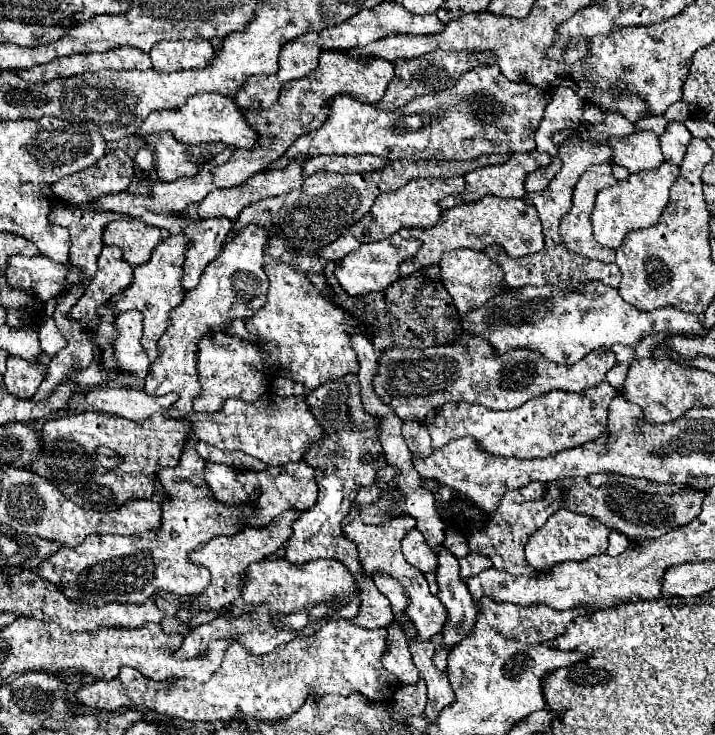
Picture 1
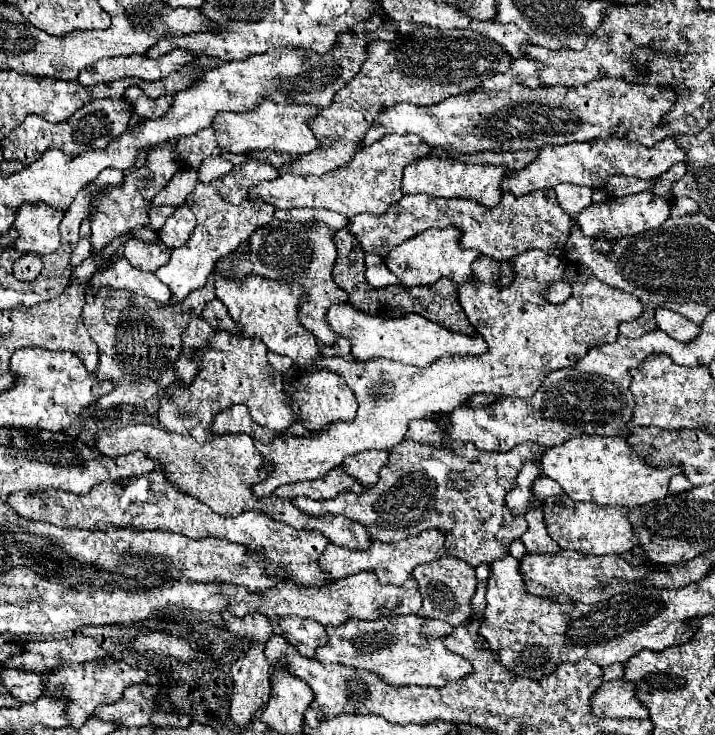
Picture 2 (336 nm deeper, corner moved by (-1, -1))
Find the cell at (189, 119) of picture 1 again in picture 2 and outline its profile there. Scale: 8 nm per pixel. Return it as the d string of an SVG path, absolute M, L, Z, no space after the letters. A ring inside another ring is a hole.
M265 100L261 106L245 114L233 114L233 112L217 114L213 122L213 130L221 150L231 154L269 148L269 150L281 150L281 152L291 152L295 156L301 156L319 148L319 140L309 128L309 120L313 120L317 114L319 114L319 108L315 106L299 106L299 104L289 106L289 104L273 104Z

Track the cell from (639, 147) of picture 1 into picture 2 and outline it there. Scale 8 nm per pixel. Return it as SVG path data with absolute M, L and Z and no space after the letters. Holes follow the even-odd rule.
M605 138L605 140L591 140L591 142L571 142L565 146L545 146L541 148L539 156L523 170L517 170L513 176L503 180L503 190L513 192L517 196L535 192L535 190L549 190L561 182L575 184L575 186L589 186L589 188L604 188L609 176L637 176L641 180L657 178L659 174L667 172L673 164L685 162L686 153L673 138L665 138L655 146L647 148L637 142L621 140L621 138Z

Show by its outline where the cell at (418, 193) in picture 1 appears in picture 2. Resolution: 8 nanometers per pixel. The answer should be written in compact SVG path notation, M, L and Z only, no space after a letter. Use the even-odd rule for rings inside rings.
M449 154L443 156L427 156L421 160L411 162L405 168L401 188L405 194L429 194L437 198L471 198L485 206L495 206L501 196L501 182L507 178L513 170L503 166L491 166L491 164L465 164L455 160Z

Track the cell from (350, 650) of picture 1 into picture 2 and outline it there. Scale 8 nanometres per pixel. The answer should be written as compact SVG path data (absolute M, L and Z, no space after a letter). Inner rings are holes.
M417 614L407 616L389 616L379 618L373 622L361 622L357 618L341 624L341 626L329 626L329 642L321 650L317 650L317 660L329 660L339 662L343 666L355 666L369 672L375 672L385 682L393 686L445 686L449 680L459 680L473 672L471 664L445 648L441 638L425 638L421 634L425 618Z

